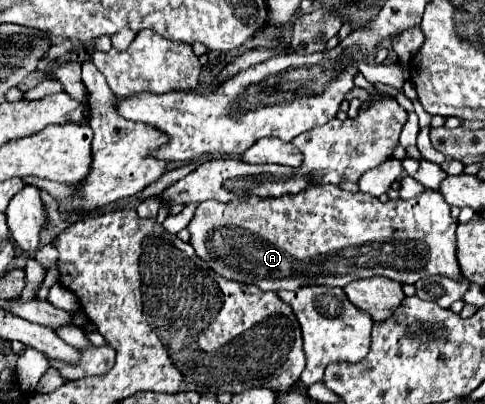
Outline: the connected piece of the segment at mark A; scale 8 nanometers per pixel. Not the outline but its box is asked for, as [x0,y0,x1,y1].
[187,184,461,292]

